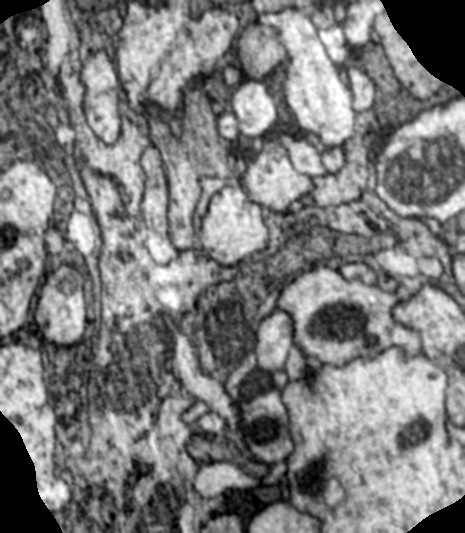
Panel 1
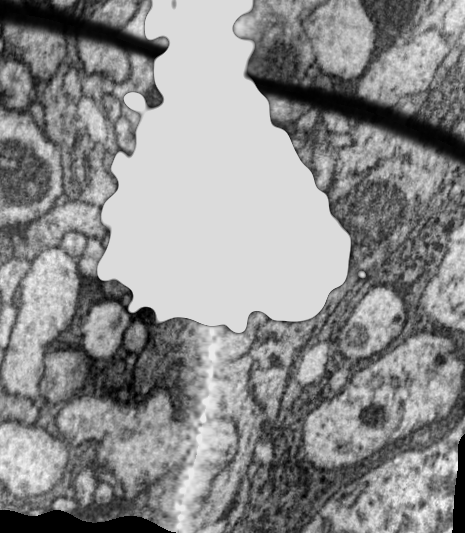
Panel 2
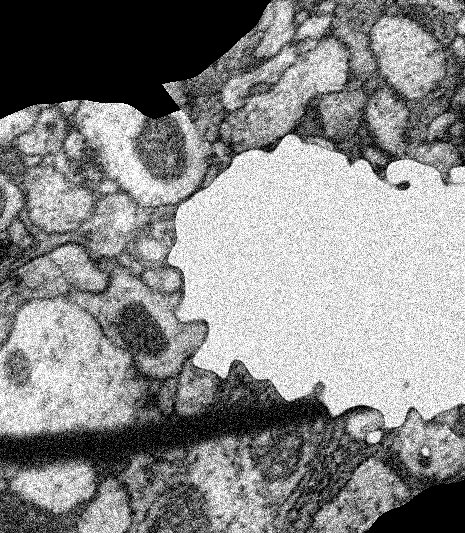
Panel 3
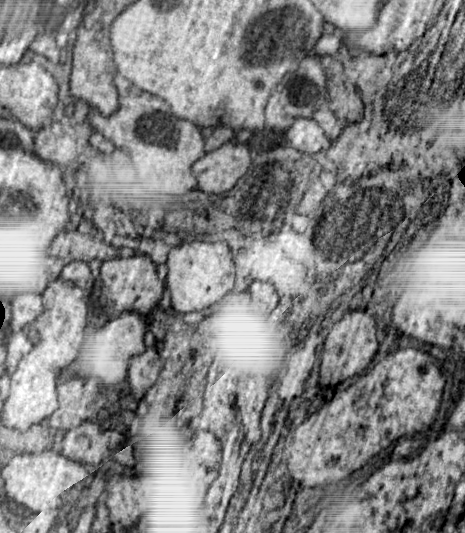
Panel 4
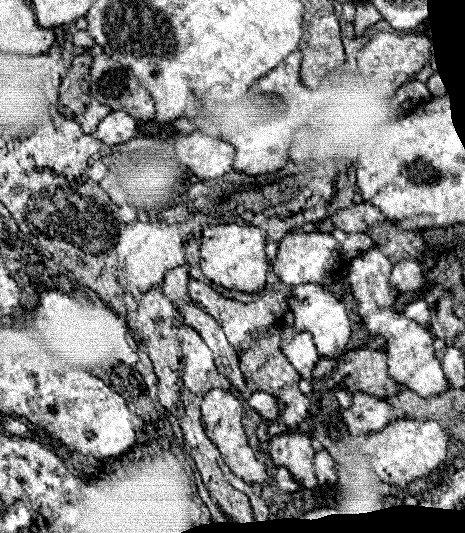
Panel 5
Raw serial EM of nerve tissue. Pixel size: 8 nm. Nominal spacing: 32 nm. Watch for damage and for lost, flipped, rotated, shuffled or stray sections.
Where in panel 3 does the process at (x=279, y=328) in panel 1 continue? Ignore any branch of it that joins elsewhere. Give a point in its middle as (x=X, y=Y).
(x=200, y=381)

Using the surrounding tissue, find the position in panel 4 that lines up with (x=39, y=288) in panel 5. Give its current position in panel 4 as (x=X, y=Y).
(x=368, y=312)

